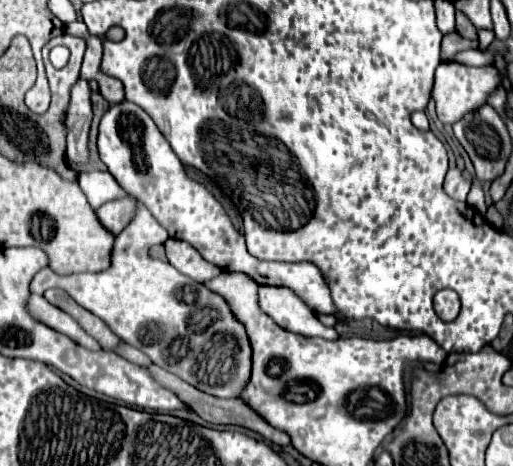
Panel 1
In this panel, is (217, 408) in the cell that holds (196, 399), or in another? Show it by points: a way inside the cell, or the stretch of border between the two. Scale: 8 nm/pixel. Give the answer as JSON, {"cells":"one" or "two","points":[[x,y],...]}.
{"cells":"one","points":[[207,408]]}

